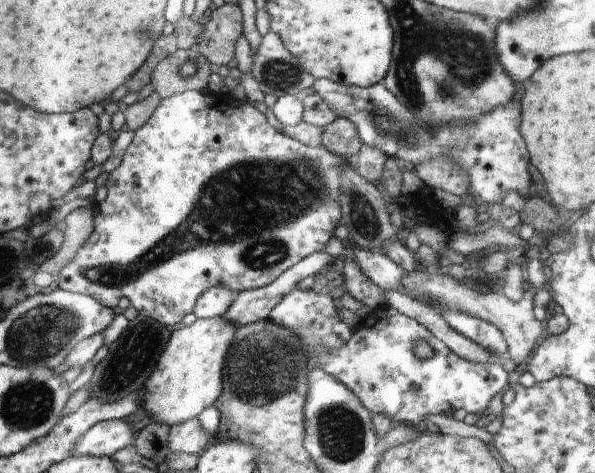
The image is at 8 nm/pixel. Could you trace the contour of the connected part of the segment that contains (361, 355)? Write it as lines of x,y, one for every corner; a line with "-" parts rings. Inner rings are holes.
387,304
362,318
343,348
323,350
317,364
352,390
369,413
379,412
394,423
415,428
426,414
452,414
459,408
471,414
485,413
491,399
509,389
508,374
502,365
459,358
425,326
-
417,340
425,340
435,356
415,356
-
413,386
417,386
416,393
412,393

